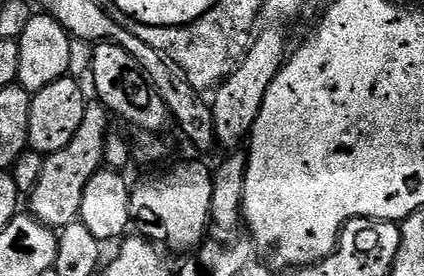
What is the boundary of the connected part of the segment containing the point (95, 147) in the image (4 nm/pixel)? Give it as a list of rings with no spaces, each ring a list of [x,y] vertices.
[[[94,102],[87,107],[84,122],[76,130],[76,138],[64,146],[64,150],[49,153],[42,161],[40,182],[28,194],[30,200],[29,215],[41,222],[46,228],[61,230],[73,220],[79,219],[80,202],[84,198],[84,186],[103,167],[102,151],[106,145],[108,113],[101,103]]]

